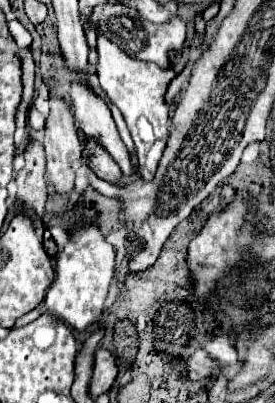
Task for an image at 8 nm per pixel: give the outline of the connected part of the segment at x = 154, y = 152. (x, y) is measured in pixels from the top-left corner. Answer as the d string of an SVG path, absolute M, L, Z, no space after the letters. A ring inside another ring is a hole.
M96 30L96 52L98 52L98 64L96 74L100 78L102 90L108 94L110 102L114 102L130 130L130 136L134 140L136 152L138 152L138 164L142 180L150 182L154 178L158 160L166 148L168 140L168 124L170 124L170 110L164 100L170 80L174 78L174 72L170 68L158 68L150 62L140 62L122 52L116 44L112 44L100 30Z

